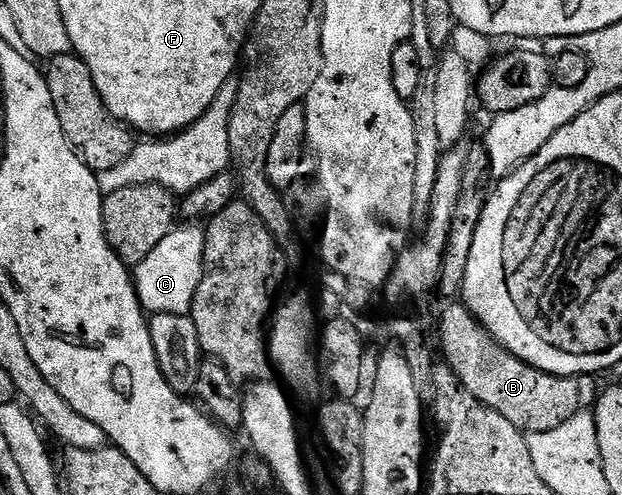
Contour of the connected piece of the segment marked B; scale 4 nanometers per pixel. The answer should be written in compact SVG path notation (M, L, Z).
M450 301L442 311L442 316L438 319L438 339L442 342L440 355L444 358L445 366L458 375L459 381L488 409L496 409L500 417L508 417L516 429L520 429L526 435L536 433L548 433L548 429L556 429L564 425L564 421L572 421L576 413L590 411L593 408L599 394L597 378L594 375L549 375L547 371L536 369L528 365L520 357L516 357L506 347L500 346L497 341L488 333L488 329L480 323L478 319L466 308L461 301Z

